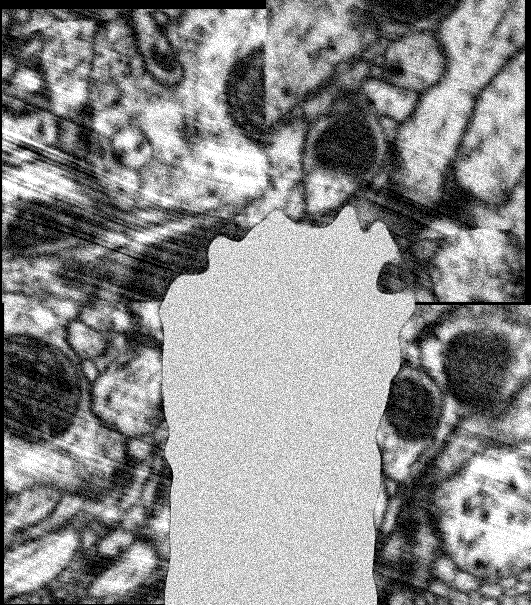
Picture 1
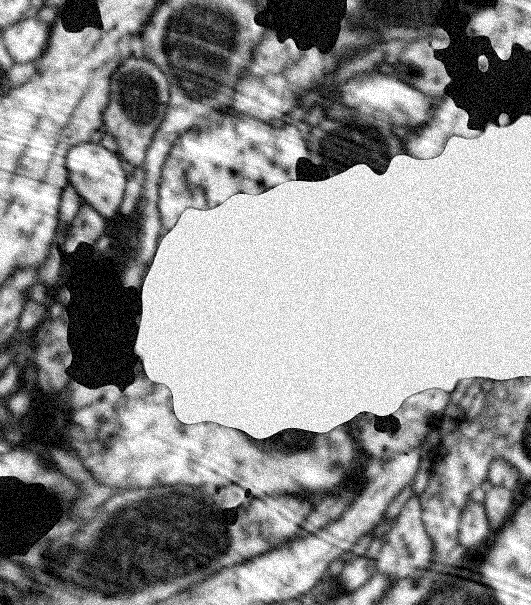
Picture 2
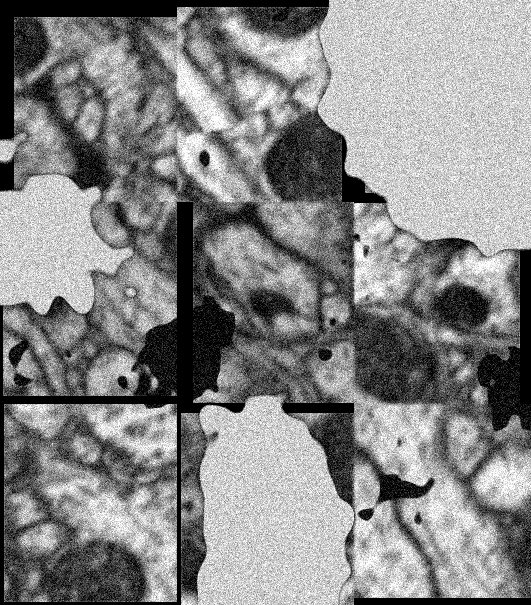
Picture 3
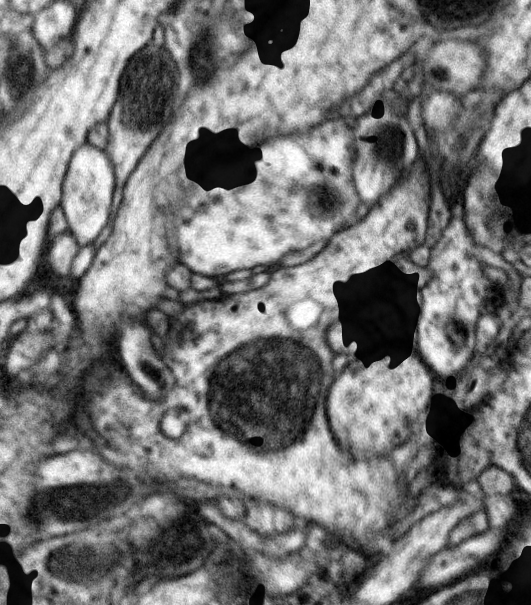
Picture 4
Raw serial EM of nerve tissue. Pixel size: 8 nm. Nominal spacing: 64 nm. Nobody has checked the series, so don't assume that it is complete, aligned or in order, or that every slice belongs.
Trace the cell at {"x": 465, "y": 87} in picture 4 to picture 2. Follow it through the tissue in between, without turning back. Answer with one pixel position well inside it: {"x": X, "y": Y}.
{"x": 432, "y": 66}

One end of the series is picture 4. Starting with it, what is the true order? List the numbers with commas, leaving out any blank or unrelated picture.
4, 1, 2, 3

